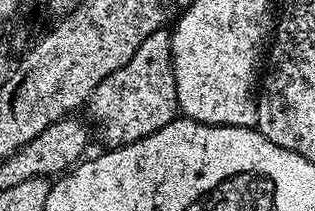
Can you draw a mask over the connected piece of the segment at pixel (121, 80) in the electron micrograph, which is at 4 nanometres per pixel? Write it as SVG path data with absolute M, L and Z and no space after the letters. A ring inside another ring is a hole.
M162 27L146 42L134 50L134 58L126 62L114 74L110 74L94 90L90 101L98 115L104 119L108 127L108 136L116 146L132 144L135 140L146 138L171 120L177 119L178 105L176 103L176 79L172 65L172 38L167 27Z

